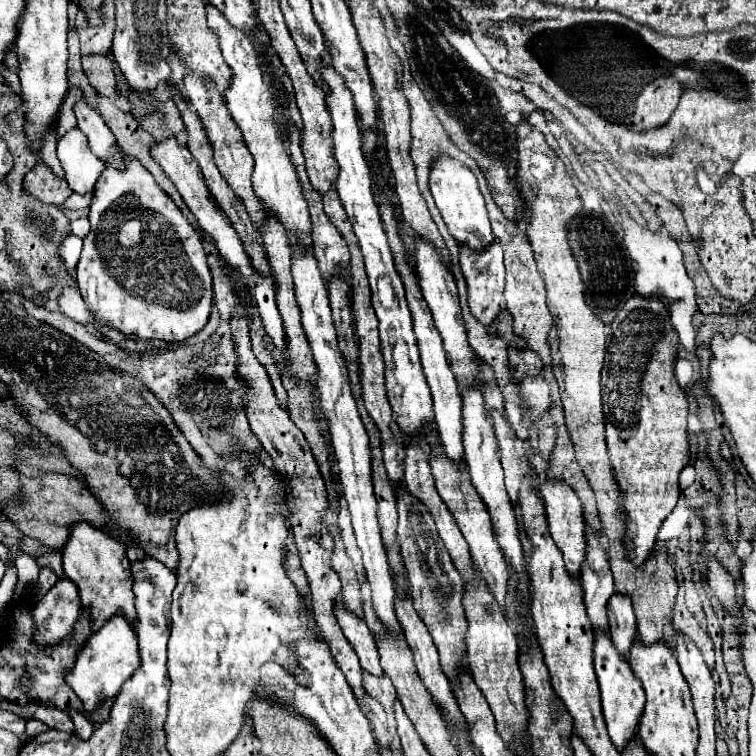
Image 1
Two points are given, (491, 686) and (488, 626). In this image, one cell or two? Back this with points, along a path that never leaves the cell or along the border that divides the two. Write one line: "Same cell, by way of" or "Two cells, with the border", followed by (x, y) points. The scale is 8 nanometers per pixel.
Same cell, by way of (478, 680)

